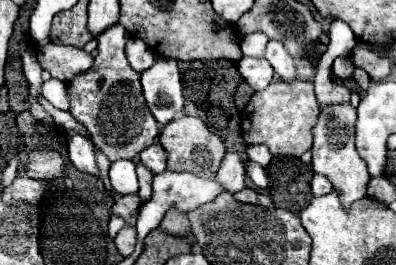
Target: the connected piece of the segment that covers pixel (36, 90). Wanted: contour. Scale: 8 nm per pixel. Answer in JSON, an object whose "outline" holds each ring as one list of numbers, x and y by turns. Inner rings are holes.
{"outline":[[24,52,22,54,22,64,24,64,24,74,26,74,28,82,30,82,30,94,52,114,54,106,50,102,46,102,46,98,42,96,42,84,44,84,44,80,42,80,42,68,40,68,36,56,30,54,30,52]]}

